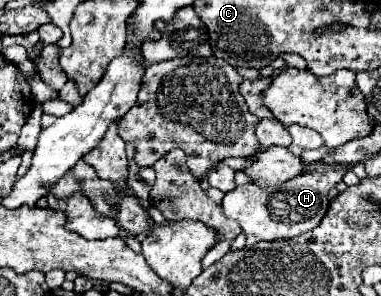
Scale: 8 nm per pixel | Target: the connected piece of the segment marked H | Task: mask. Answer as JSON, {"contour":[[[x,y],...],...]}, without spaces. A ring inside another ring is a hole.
{"contour":[[[333,168],[315,170],[315,172],[295,176],[293,180],[287,180],[285,184],[277,188],[261,188],[257,184],[237,186],[235,190],[225,194],[221,208],[227,218],[233,218],[239,222],[241,230],[247,236],[247,246],[253,246],[263,240],[271,242],[271,240],[281,240],[281,238],[293,238],[293,236],[313,230],[321,222],[329,206],[327,192],[337,182],[341,182],[345,172],[347,170],[333,170]]]}

